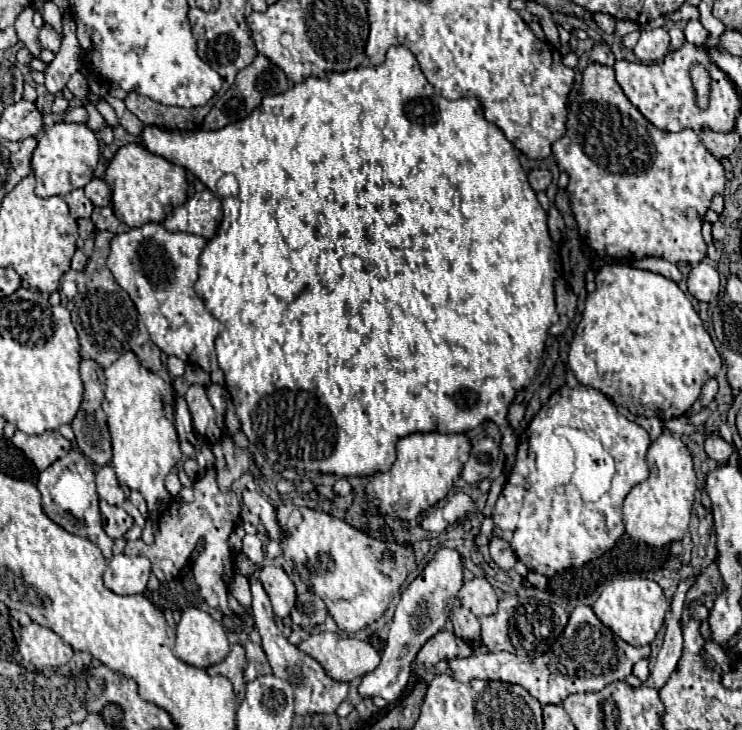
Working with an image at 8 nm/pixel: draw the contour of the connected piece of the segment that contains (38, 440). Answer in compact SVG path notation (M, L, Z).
M16 431L12 443L22 449L24 455L32 459L32 463L40 471L44 471L56 459L62 459L70 451L70 441L64 439L58 431L44 431L40 435L26 435L22 431Z

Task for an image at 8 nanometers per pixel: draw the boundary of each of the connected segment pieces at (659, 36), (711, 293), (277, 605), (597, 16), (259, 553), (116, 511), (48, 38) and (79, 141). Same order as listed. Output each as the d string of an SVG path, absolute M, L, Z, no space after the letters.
M650 29L640 35L638 43L634 45L634 53L642 63L654 63L668 53L668 43L670 37L666 29Z
M704 261L698 263L690 271L686 283L688 283L688 293L692 297L696 297L698 301L706 301L706 303L712 301L718 295L718 291L720 291L718 271L712 265L704 263Z
M268 563L260 573L260 581L272 601L276 617L288 617L296 601L296 591L294 591L294 583L284 573L284 569Z
M594 13L594 23L606 31L606 33L614 33L614 27L616 27L616 19L612 15L606 15L606 13Z
M244 535L244 545L242 545L242 551L256 563L260 565L260 561L264 559L264 551L262 551L262 543L256 535Z
M100 501L100 513L102 513L104 531L106 531L108 537L112 537L112 539L122 537L122 535L134 525L134 519L132 519L122 507L108 505L106 501Z
M44 23L44 25L40 27L40 31L38 31L38 41L40 41L40 45L42 45L44 49L50 49L52 53L56 53L56 51L60 49L60 37L58 37L58 33L52 29L52 25L48 25L48 23Z
M56 123L44 131L38 139L38 147L32 155L32 171L36 177L34 193L38 197L64 197L72 189L84 187L92 181L92 173L100 159L100 145L94 135L84 123Z

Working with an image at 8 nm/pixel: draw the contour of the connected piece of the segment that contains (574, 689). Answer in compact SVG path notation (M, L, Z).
M580 605L570 613L564 635L542 657L530 659L530 657L518 657L518 655L506 653L506 651L502 653L480 651L466 659L458 657L448 663L458 681L498 679L498 681L518 683L542 705L546 703L558 705L572 693L594 693L604 689L612 681L624 681L632 673L634 663L648 657L650 657L648 645L636 649L626 641L622 641L620 637L616 639L616 635L606 625L602 625L602 621L594 615L590 607Z

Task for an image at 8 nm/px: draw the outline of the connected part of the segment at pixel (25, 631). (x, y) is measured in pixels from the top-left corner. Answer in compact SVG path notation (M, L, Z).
M30 623L21 628L18 652L24 661L34 663L41 671L46 667L62 667L72 659L72 647L66 645L52 629L46 629L38 623Z

